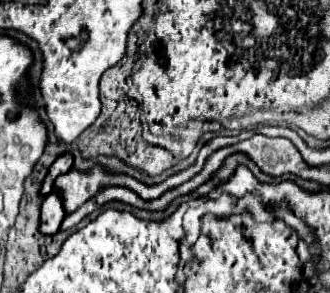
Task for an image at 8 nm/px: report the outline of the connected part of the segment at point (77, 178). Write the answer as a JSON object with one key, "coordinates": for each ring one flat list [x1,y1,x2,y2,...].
{"coordinates":[[242,131,236,136,217,136,216,139,212,139,208,145,204,145,204,147,200,149,200,155,198,155,198,159,196,159,196,163,194,163,192,167,188,167,186,171,180,171,180,173,172,175,168,181,164,181,164,183,160,183,160,185,154,185,154,187,148,187,148,185,144,185,144,183,126,174,108,173,108,171,104,171,102,167,94,167,90,173,80,173,80,171,76,171,76,169,70,169,68,173,64,173,62,177,56,179,56,183,54,183,56,189,54,189,54,191,62,191,62,203,66,203,66,213,76,211,82,203,86,203,88,199,92,199,102,187,123,186,129,188,130,191,134,191,134,193,136,193,138,197,142,197,144,201,152,201,152,199,158,199,160,195,164,195,166,191,170,191,170,189,174,189,174,187,178,187,178,185,190,181,194,175,198,175,198,173,202,171,206,159,208,159,214,151,218,151,218,149,222,149,222,147,228,147,228,145,234,145,234,143,238,143,238,141,242,141,243,139,246,140,251,136,250,131]]}

